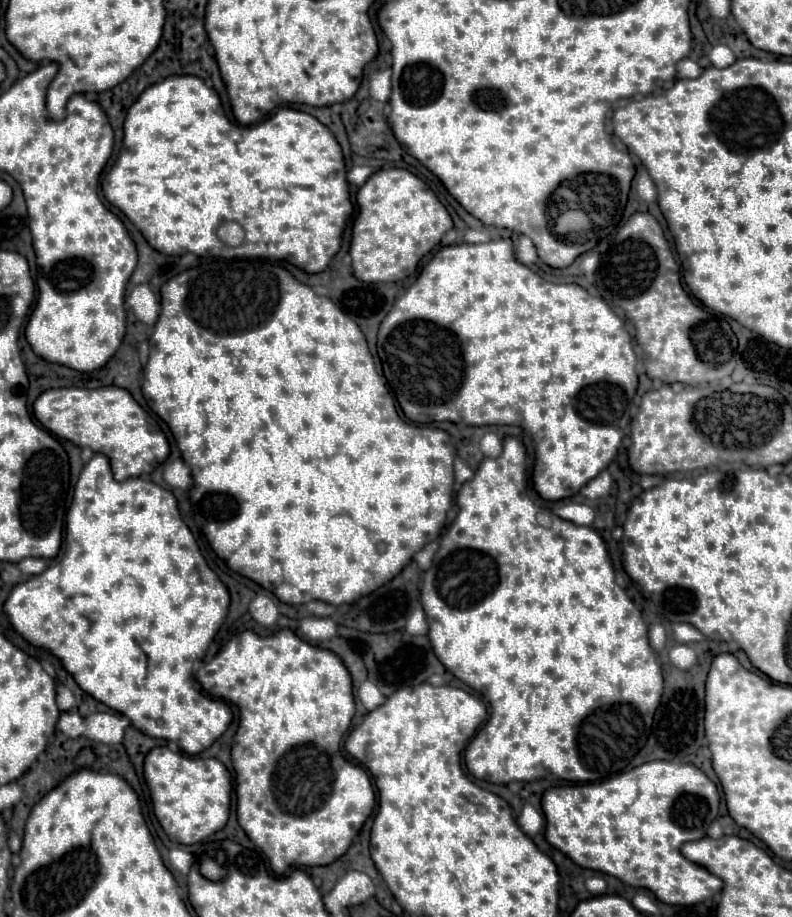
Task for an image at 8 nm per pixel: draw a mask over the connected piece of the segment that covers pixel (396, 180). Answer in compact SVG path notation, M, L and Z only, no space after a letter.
M380 169L356 193L358 215L352 225L350 257L354 277L366 283L402 281L416 271L418 261L452 229L446 207L416 175L406 169Z

